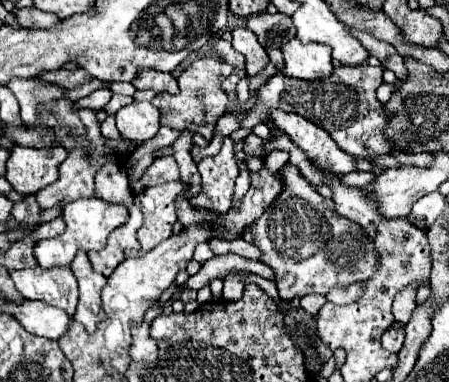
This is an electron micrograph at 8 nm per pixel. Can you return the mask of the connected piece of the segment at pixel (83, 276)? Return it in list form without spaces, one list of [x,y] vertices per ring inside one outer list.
[[[76,253],[74,261],[72,261],[72,271],[74,271],[74,275],[78,279],[78,287],[80,287],[80,301],[78,301],[74,319],[78,323],[82,323],[88,333],[94,333],[98,323],[106,319],[106,315],[102,311],[102,301],[100,301],[100,291],[106,283],[106,277],[92,269],[86,253]]]

